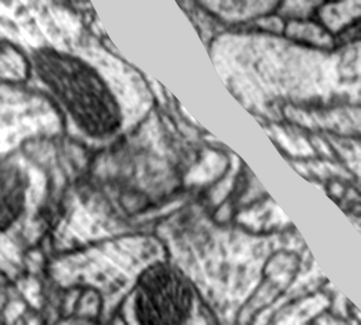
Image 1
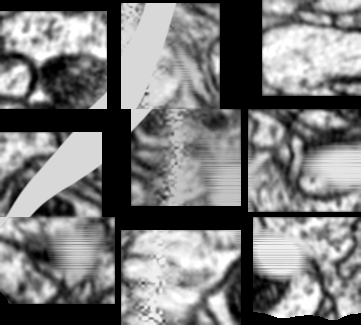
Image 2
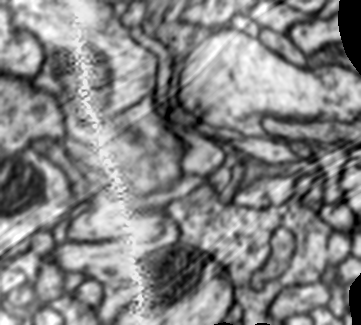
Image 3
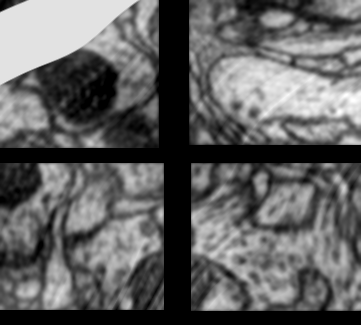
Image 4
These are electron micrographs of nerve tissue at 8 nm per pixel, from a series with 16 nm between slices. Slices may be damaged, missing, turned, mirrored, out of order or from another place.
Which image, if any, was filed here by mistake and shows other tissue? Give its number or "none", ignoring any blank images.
none

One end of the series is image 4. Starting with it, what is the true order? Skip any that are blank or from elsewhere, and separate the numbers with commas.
4, 2, 3, 1

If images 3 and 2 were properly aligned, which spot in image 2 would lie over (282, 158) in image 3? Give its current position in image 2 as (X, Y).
(334, 125)

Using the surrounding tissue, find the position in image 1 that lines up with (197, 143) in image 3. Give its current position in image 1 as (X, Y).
(203, 152)

